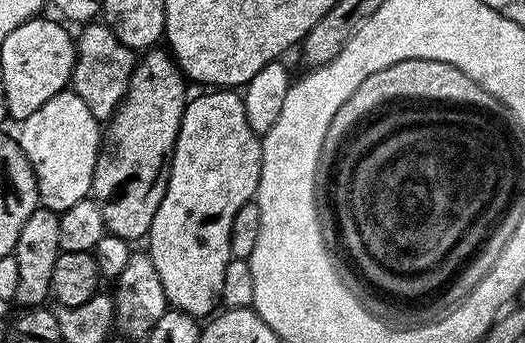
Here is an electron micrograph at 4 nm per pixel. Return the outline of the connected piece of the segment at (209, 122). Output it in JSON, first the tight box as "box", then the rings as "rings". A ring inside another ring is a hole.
{"box":[147,89,262,317],"rings":[[[209,89],[185,104],[179,137],[171,161],[171,173],[163,201],[155,209],[155,221],[147,236],[147,254],[155,261],[159,282],[170,308],[188,315],[209,317],[218,310],[223,293],[223,269],[230,261],[231,221],[257,194],[261,176],[262,140],[247,125],[244,98],[233,89]]]}

